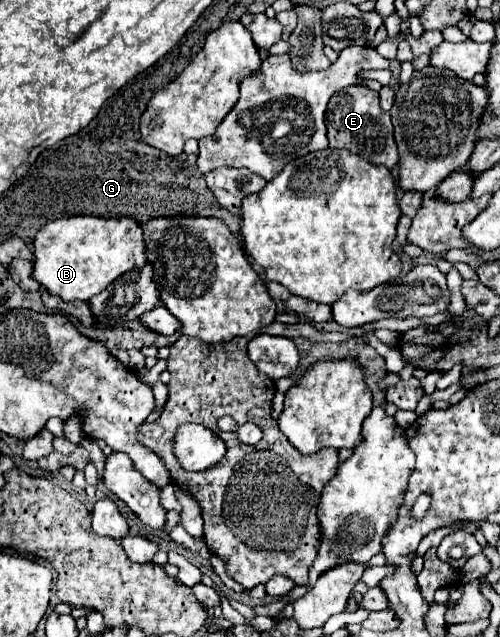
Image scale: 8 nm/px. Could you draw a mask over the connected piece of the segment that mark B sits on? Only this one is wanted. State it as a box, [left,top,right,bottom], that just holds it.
[33,216,145,302]

